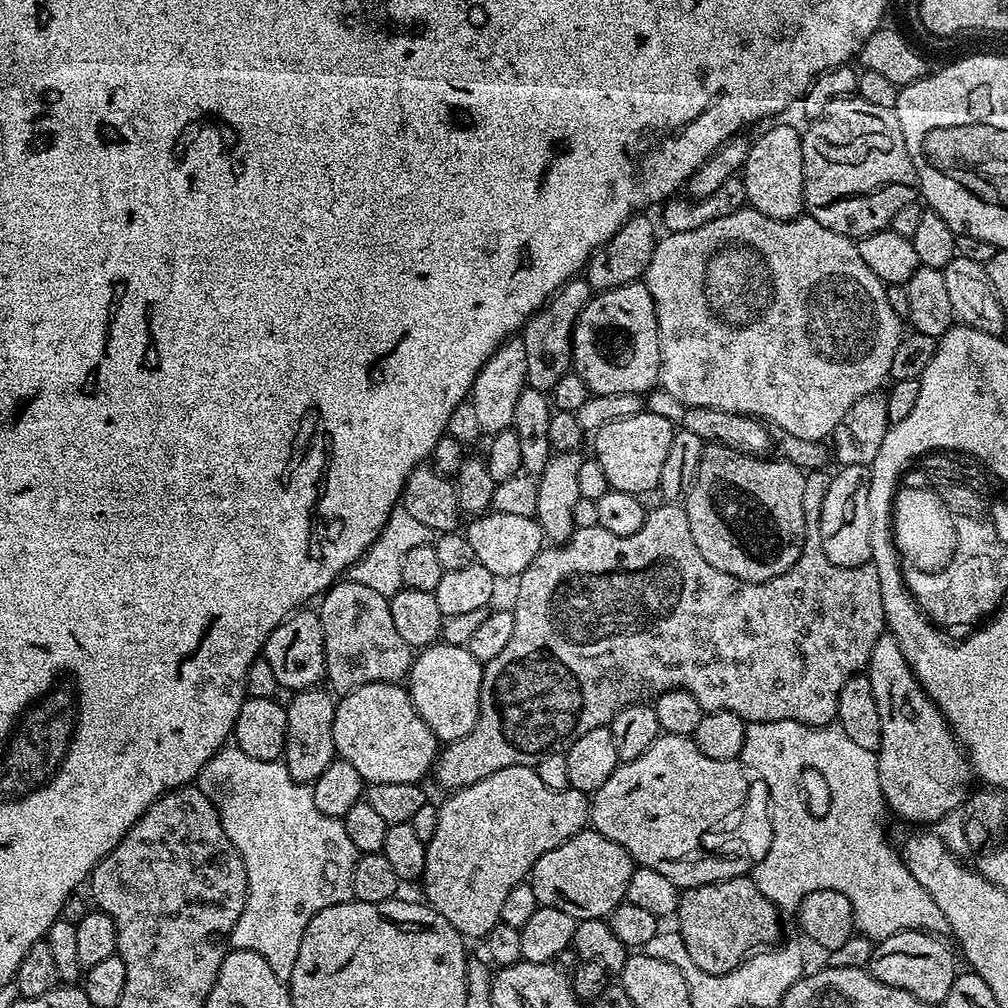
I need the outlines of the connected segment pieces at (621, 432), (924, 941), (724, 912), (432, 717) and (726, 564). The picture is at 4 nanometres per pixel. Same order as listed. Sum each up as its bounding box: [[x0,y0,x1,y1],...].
[[594,410,674,497],[867,932,958,1006],[675,876,782,976],[406,642,484,742],[682,443,804,582]]

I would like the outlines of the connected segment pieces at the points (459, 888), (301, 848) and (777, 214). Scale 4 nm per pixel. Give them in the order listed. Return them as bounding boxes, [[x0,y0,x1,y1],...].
[[422,764,589,941],[198,746,358,982],[742,124,805,220]]

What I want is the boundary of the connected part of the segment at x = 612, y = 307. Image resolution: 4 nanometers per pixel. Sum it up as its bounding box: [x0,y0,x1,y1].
[572,282,660,393]

